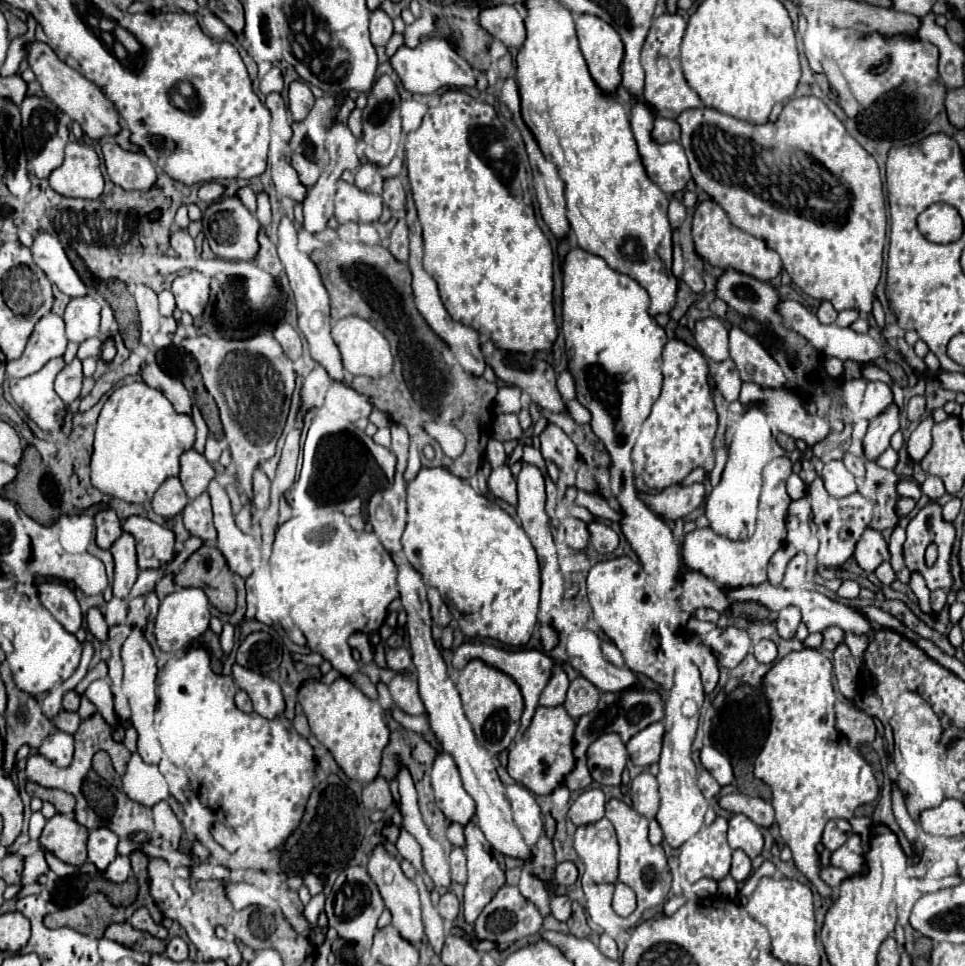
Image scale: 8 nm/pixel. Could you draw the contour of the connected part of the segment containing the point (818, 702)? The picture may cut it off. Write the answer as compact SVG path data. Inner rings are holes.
M800 650L790 652L782 660L778 660L772 670L764 676L764 694L770 704L770 734L756 758L754 776L766 782L772 788L772 806L776 810L776 824L780 826L780 836L784 844L792 850L792 858L796 868L816 886L822 898L832 896L832 888L820 878L820 852L816 846L822 840L822 832L828 820L832 818L852 818L854 810L860 804L868 804L878 796L878 784L870 764L860 756L858 748L852 746L846 738L836 732L834 726L834 702L836 692L830 682L830 660L822 656L818 650Z

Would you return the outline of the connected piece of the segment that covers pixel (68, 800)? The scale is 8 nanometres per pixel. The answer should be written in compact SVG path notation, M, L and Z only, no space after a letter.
M28 782L26 784L26 792L30 796L36 796L40 798L42 802L52 802L56 806L58 812L66 814L66 816L74 816L74 808L76 808L76 800L72 794L64 792L64 790L50 790L50 788L44 788L40 784L34 784L34 782Z

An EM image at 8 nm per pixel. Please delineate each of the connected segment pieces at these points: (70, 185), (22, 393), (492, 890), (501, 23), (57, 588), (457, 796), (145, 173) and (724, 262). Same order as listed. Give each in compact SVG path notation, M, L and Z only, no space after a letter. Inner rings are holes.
M80 142L66 144L66 158L48 176L50 186L62 196L94 200L102 194L104 178L100 170L98 154Z
M56 358L26 378L10 380L14 402L46 432L60 432L66 416L66 404L54 392L54 378L64 364L62 358Z
M474 820L464 826L466 834L466 858L468 858L468 882L464 890L464 918L474 922L482 908L504 886L506 876L492 856L492 846Z
M498 4L494 8L484 8L480 12L480 26L506 46L520 48L526 40L524 16L516 6Z
M46 580L38 586L38 594L40 594L40 602L52 612L52 616L68 632L78 632L84 616L74 592L68 586L64 586L62 582Z
M440 752L434 758L430 780L432 780L436 806L444 812L444 816L450 822L466 824L476 812L476 804L472 796L464 790L460 782L458 766L454 764L454 758L450 754Z
M104 142L102 158L110 180L124 190L148 190L156 182L156 170L144 154L122 150L116 142Z
M704 200L696 206L696 212L694 212L694 220L692 220L692 238L694 238L694 248L696 248L696 254L704 260L704 262L710 262L712 266L718 266L722 270L728 270L728 268L734 268L742 274L748 274L748 276L754 276L758 280L772 280L780 274L782 270L782 260L780 256L766 248L764 240L748 234L748 232L742 232L740 228L736 228L724 208L716 202L716 200Z

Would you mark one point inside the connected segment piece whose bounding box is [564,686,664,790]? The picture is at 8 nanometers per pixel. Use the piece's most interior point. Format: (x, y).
(626, 713)

